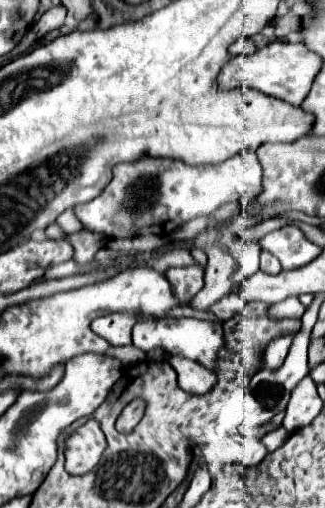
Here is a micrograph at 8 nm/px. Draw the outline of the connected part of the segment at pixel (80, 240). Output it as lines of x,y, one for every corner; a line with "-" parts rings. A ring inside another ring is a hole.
77,231
65,237
65,241
75,249
73,261
77,265
89,265
95,261
95,255
101,247
105,247
105,239
97,233
89,233
89,231

